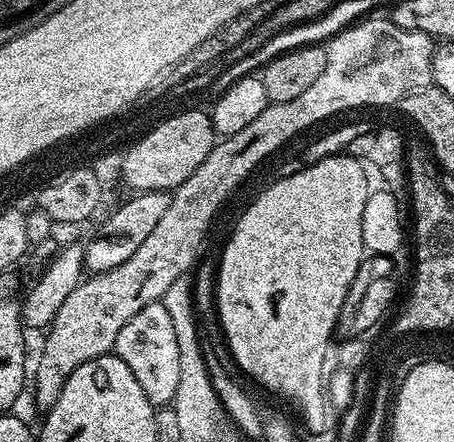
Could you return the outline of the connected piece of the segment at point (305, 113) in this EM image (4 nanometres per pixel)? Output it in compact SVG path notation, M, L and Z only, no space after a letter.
M348 27L342 32L339 32L334 37L326 42L325 48L327 58L325 59L325 71L321 71L321 75L317 75L317 79L311 84L306 91L301 91L301 95L297 95L297 99L289 99L285 103L268 104L265 111L261 111L261 115L257 115L257 119L253 119L253 123L249 123L249 127L244 127L242 131L237 131L237 135L232 137L224 137L216 140L215 146L209 151L209 155L205 155L205 163L201 163L201 167L197 167L197 171L193 171L193 175L189 175L189 179L185 179L185 183L181 183L171 193L171 202L169 208L165 211L165 215L161 215L161 220L157 222L157 227L153 227L153 231L145 238L145 243L141 243L141 247L137 247L135 254L129 259L125 259L125 263L120 263L119 266L113 267L104 273L92 273L84 276L77 287L73 287L73 292L65 298L65 303L61 303L61 308L57 311L57 315L53 319L53 323L48 325L45 330L47 338L43 341L43 350L39 353L39 362L34 362L33 377L35 373L35 405L40 411L46 411L53 407L53 403L57 403L57 395L61 395L61 387L65 387L65 379L69 379L69 375L73 375L73 371L77 371L77 367L81 367L81 363L89 363L89 359L97 359L98 357L106 357L114 350L117 343L117 334L121 332L121 327L125 327L125 323L129 323L129 319L133 319L133 315L137 315L137 311L141 311L141 307L149 307L149 303L154 301L162 301L165 291L169 291L169 287L176 279L188 276L196 268L197 262L200 260L199 248L203 245L203 240L206 239L206 229L210 227L211 220L215 217L215 212L223 205L223 200L266 159L270 153L275 153L282 147L286 141L294 139L298 133L303 133L306 129L314 127L318 121L323 121L326 117L331 117L334 113L339 113L342 109L359 109L362 105L391 105L403 100L411 93L417 92L419 89L426 89L432 84L431 72L433 71L433 59L435 58L436 42L427 33L418 33L417 31L405 31L404 29L388 28L388 33L384 35L383 42L380 43L379 49L375 45L355 45L354 28Z

